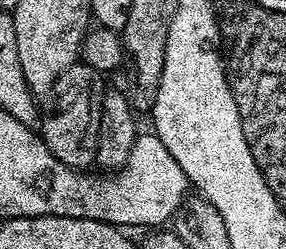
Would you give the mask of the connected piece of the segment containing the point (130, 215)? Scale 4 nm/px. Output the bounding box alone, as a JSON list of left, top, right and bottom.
[47,132,189,228]

